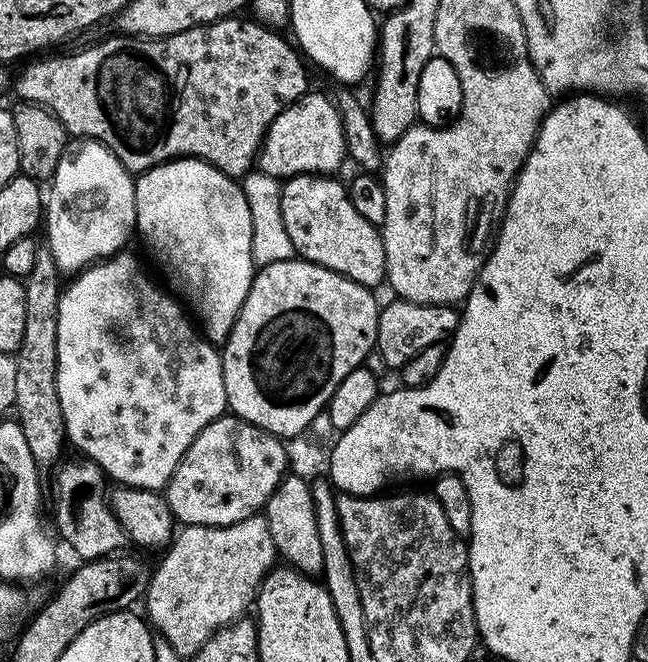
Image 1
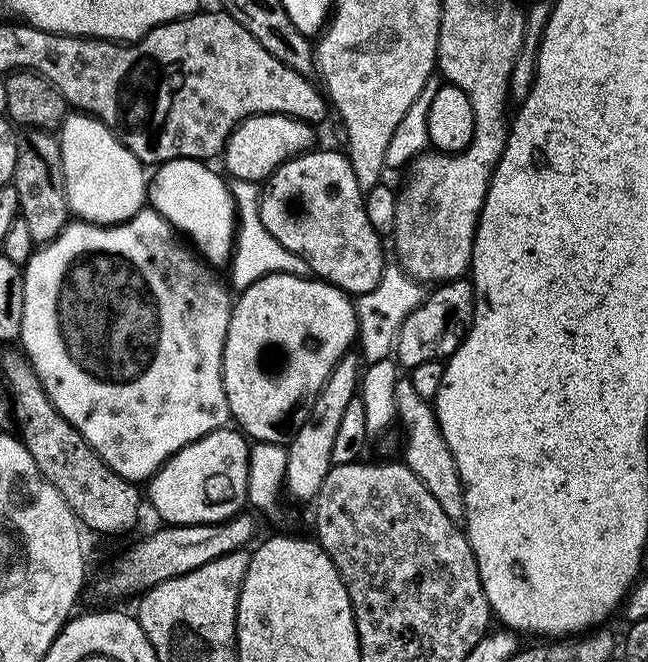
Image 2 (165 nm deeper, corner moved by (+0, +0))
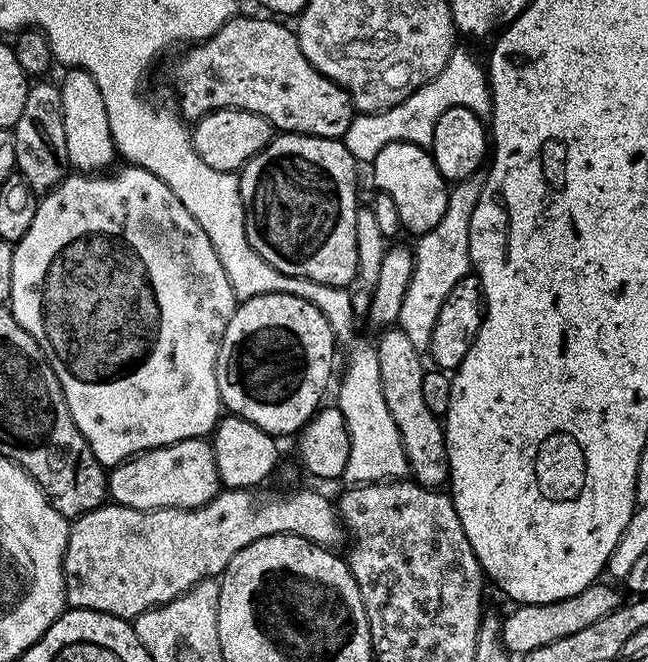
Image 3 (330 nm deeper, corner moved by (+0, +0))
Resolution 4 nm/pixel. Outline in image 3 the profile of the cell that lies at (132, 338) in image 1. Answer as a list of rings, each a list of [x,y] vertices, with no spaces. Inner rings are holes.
[[[131,166],[120,167],[124,168],[118,169],[119,167],[117,167],[111,174],[65,175],[63,182],[37,203],[34,222],[30,222],[30,230],[26,230],[26,238],[22,238],[14,246],[14,286],[12,287],[12,299],[10,301],[14,318],[22,326],[22,330],[26,330],[26,334],[30,334],[30,338],[34,338],[34,342],[38,342],[42,354],[48,359],[48,365],[54,370],[54,374],[64,391],[66,406],[70,406],[70,414],[74,418],[78,430],[86,438],[94,458],[98,458],[98,462],[105,466],[123,464],[125,460],[139,456],[142,452],[149,452],[151,448],[161,448],[174,442],[198,440],[207,437],[215,429],[222,416],[220,391],[218,390],[218,378],[216,377],[216,359],[222,342],[222,334],[226,334],[226,326],[230,322],[232,315],[236,313],[238,303],[234,290],[230,286],[230,278],[226,278],[226,270],[222,270],[222,262],[218,262],[218,254],[214,254],[214,246],[210,246],[210,238],[206,238],[206,230],[202,230],[202,226],[198,226],[198,222],[194,222],[190,210],[186,210],[186,206],[182,206],[182,202],[178,202],[178,198],[174,198],[174,190],[170,190],[170,186],[166,186],[166,182],[162,182],[162,178],[154,178],[154,174],[150,174],[146,170]]]

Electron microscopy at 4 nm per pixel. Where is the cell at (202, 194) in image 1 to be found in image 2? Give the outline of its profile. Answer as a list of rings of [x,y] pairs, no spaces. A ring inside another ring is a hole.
[[[187,158],[167,160],[167,162],[155,169],[156,177],[153,180],[151,177],[150,183],[146,188],[146,200],[151,207],[156,209],[158,214],[162,214],[162,218],[166,218],[166,222],[172,224],[172,227],[176,229],[181,237],[190,241],[191,247],[209,265],[227,265],[232,258],[236,229],[238,227],[236,201],[232,198],[232,188],[229,181],[219,171],[216,173],[214,169],[208,167],[212,166],[209,166],[203,160],[189,160]]]

